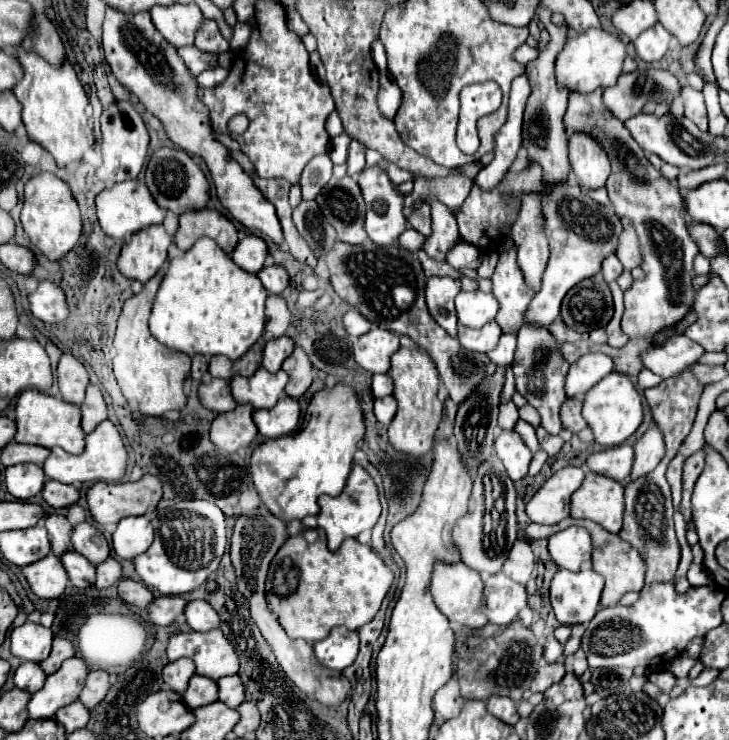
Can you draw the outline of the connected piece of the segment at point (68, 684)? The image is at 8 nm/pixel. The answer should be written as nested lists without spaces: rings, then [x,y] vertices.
[[[73,656],[65,660],[55,674],[47,676],[45,686],[31,696],[27,704],[29,718],[35,720],[53,718],[59,708],[67,706],[71,700],[77,700],[87,672],[89,668],[81,658]]]

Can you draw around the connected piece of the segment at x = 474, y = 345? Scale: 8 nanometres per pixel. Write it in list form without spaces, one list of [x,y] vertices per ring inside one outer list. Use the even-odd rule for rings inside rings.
[[[495,320],[487,322],[483,328],[467,328],[467,326],[459,326],[459,342],[465,350],[473,350],[473,352],[489,352],[497,346],[499,336],[501,336],[501,328]]]

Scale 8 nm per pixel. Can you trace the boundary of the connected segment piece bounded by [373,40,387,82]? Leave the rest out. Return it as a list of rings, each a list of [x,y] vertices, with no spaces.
[[[379,40],[373,44],[373,60],[379,68],[379,82],[381,82],[381,74],[387,72],[387,64],[385,64],[385,50],[383,50],[383,44]]]

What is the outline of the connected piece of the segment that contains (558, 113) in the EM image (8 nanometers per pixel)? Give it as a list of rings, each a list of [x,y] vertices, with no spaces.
[[[545,24],[549,32],[549,42],[539,50],[537,60],[527,64],[527,78],[531,84],[531,94],[527,98],[525,116],[523,116],[523,144],[529,150],[529,160],[539,162],[543,166],[543,174],[547,182],[561,182],[569,176],[569,160],[567,160],[567,136],[563,130],[563,114],[567,110],[567,88],[561,88],[555,78],[555,58],[559,50],[563,50],[569,38],[569,26],[563,24]]]

